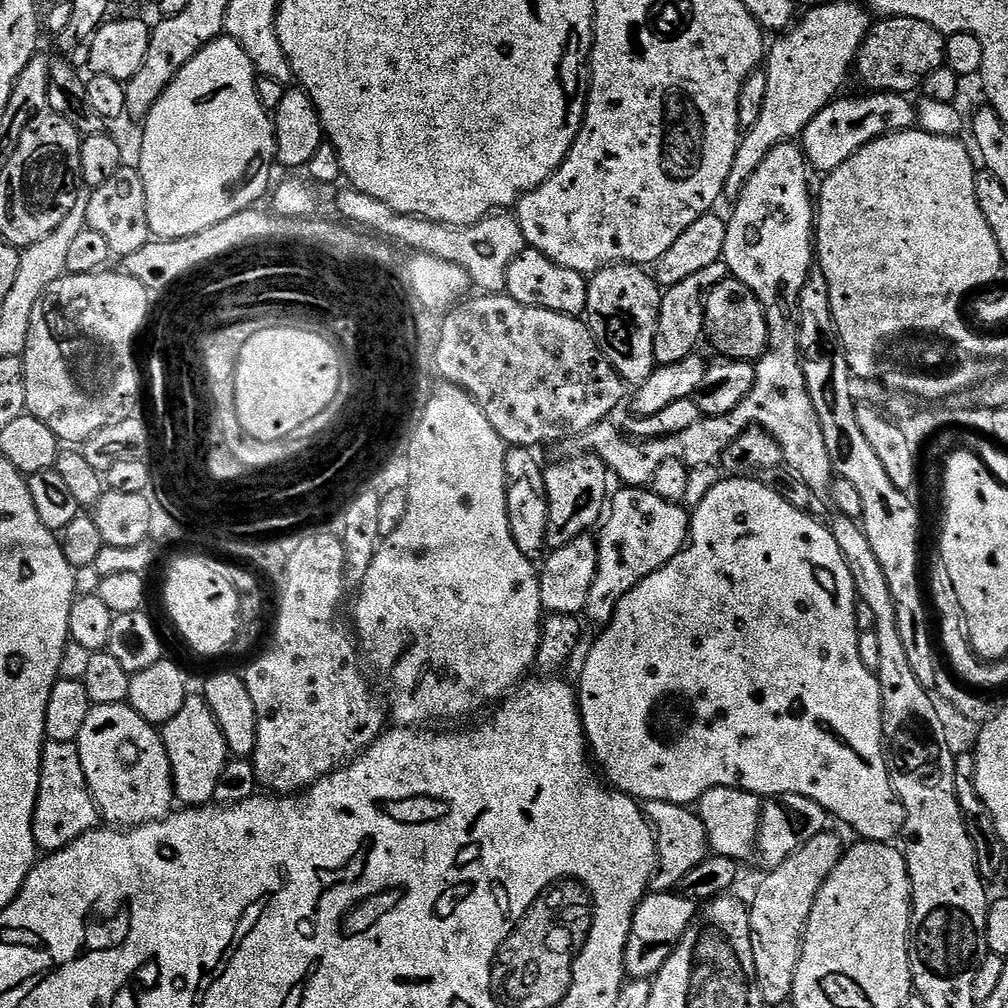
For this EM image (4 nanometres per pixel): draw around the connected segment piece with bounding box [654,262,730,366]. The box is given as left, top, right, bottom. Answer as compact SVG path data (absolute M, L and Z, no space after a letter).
M721 262L714 266L706 266L706 270L698 270L686 282L678 282L678 286L667 289L660 298L660 313L654 338L654 358L657 365L682 362L697 351L696 343L705 335L704 306L711 291L730 276L728 265Z

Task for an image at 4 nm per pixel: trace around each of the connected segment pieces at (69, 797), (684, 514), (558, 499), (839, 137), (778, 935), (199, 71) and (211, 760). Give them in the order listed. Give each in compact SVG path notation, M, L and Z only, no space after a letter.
M45 739L40 763L40 785L36 799L36 813L32 819L32 833L41 853L61 852L93 831L101 823L100 811L86 782L86 770L82 770L82 758L75 742L54 742Z
M624 486L619 490L621 492L617 496L615 493L611 497L610 511L603 525L604 533L599 533L598 536L600 569L586 609L586 616L597 620L600 626L607 625L612 619L616 603L627 592L634 590L634 586L641 584L647 576L654 574L679 552L683 552L690 539L690 512L687 507L658 498L658 494L647 487Z
M583 454L573 460L564 460L561 464L548 464L544 469L546 494L550 506L548 523L548 546L555 550L574 542L574 538L593 531L596 523L601 523L610 500L608 480L610 473L606 465L594 454Z
M872 92L860 96L857 100L837 98L827 104L820 113L806 126L802 137L804 159L813 173L833 172L846 158L850 158L862 146L874 142L883 136L895 132L907 132L917 127L917 105L908 100L907 95L898 92Z
M832 830L820 832L806 846L799 848L786 862L767 873L768 877L756 888L750 899L748 921L752 931L754 966L760 993L765 1005L788 1004L792 995L792 983L800 961L800 947L804 945L804 927L816 905L816 896L826 878L844 857L843 844Z
M224 34L219 40L210 41L193 60L186 62L186 66L182 66L182 70L173 78L170 86L158 98L158 102L154 102L150 114L142 122L144 137L140 140L138 171L142 186L146 186L146 218L150 218L150 230L155 239L177 240L202 234L202 230L210 230L210 226L218 226L218 222L226 222L226 218L261 203L260 199L272 180L272 168L274 169L276 164L276 125L262 102L258 102L257 79L256 67L250 62L246 50L242 50L239 40Z
M190 694L182 702L182 710L162 725L166 754L172 767L172 788L177 801L184 806L208 806L214 801L214 790L218 790L218 778L222 778L228 765L230 753L226 738L218 726L218 718L204 701L203 695Z

